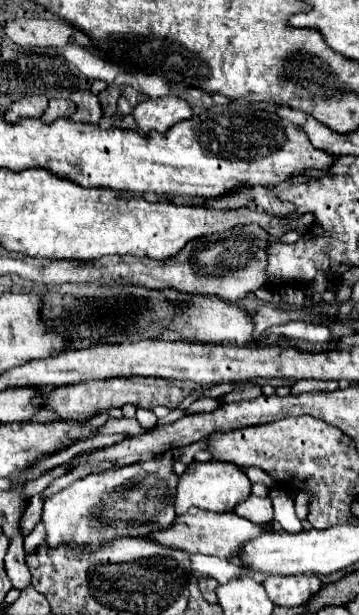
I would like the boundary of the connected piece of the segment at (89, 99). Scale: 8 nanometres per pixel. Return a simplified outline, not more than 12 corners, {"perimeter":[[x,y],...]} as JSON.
{"perimeter":[[89,90],[71,96],[77,104],[71,120],[97,124],[99,98]]}

